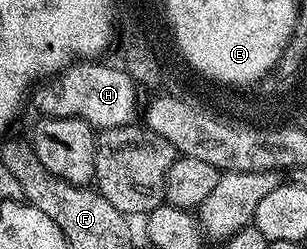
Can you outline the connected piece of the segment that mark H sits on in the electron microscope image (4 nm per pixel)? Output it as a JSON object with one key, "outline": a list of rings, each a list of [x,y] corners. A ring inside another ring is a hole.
{"outline":[[[76,63],[59,74],[60,86],[40,97],[40,113],[46,117],[76,117],[103,131],[133,124],[136,117],[136,92],[138,86],[123,68],[100,63]]]}

